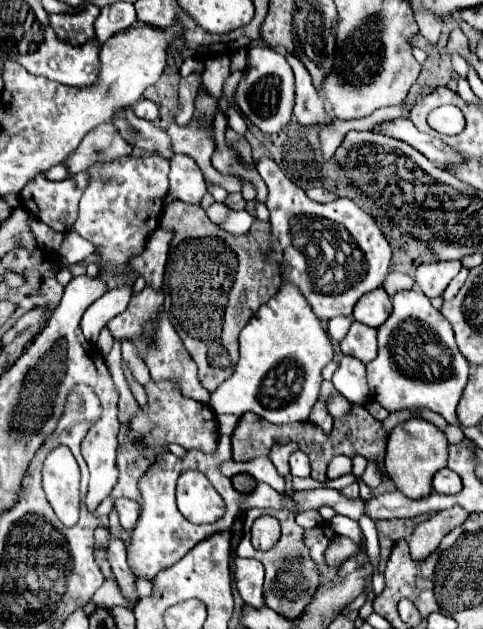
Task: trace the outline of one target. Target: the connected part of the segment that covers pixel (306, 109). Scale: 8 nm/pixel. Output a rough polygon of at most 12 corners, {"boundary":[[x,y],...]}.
{"boundary":[[293,55],[295,119],[305,127],[329,123],[305,65]]}

